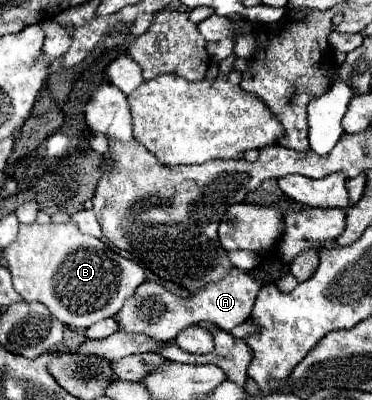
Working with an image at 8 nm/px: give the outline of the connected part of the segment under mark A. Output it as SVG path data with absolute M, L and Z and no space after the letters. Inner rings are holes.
M238 267L230 269L230 273L222 281L214 281L214 283L190 293L188 297L180 297L180 295L168 291L166 287L162 287L160 283L148 281L136 289L134 297L130 297L124 303L124 307L120 309L120 313L114 319L120 323L122 331L146 333L154 339L168 341L168 343L174 341L174 337L184 327L190 327L196 323L214 323L224 331L230 331L236 325L250 319L254 301L258 297L258 291L262 289L262 285L264 283L258 281L252 275L252 271L238 269ZM146 299L148 299L148 303L146 303Z

